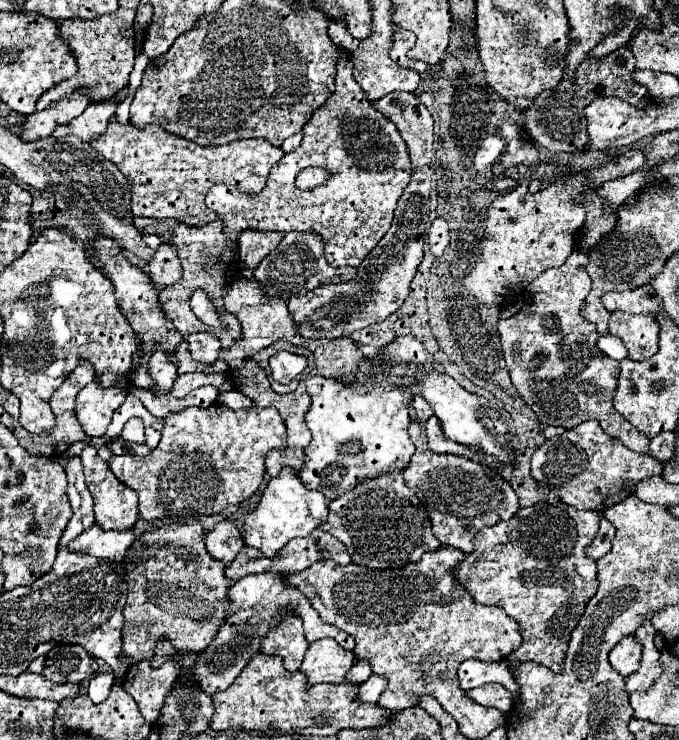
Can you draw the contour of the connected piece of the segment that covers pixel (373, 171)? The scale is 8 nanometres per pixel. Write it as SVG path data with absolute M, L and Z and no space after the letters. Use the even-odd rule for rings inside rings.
M337 47L335 91L315 109L303 127L301 147L287 153L271 167L269 181L259 195L247 195L231 185L213 185L207 207L225 221L227 237L237 239L247 227L263 231L315 231L325 239L325 257L333 267L357 267L389 229L393 211L403 189L411 181L411 159L395 123L373 107L359 83L353 79L351 53ZM305 167L327 167L333 175L327 185L299 193L295 177Z

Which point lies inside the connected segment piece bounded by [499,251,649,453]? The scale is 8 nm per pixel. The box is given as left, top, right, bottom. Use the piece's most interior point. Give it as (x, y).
(558, 370)

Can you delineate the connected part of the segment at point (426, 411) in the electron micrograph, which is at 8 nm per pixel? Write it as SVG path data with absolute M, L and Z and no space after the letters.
M415 395L415 399L413 399L413 407L415 407L415 411L419 413L421 419L427 419L427 417L433 413L431 405L429 405L421 395Z

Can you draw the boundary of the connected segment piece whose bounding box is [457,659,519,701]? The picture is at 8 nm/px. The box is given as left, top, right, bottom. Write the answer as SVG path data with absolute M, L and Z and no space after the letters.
M467 659L457 669L459 685L463 691L471 687L479 687L483 683L501 683L505 689L511 691L513 701L517 701L517 685L511 681L511 673L507 673L507 663L485 663L479 659Z

